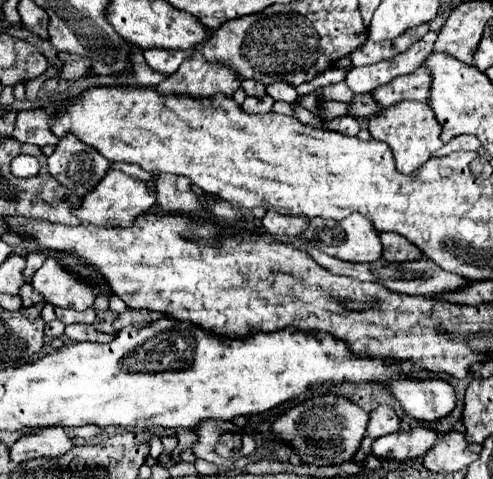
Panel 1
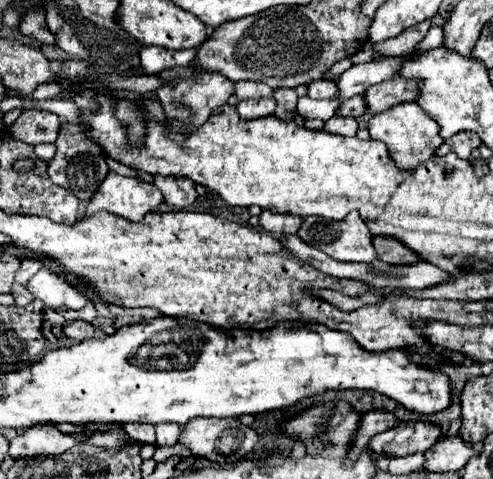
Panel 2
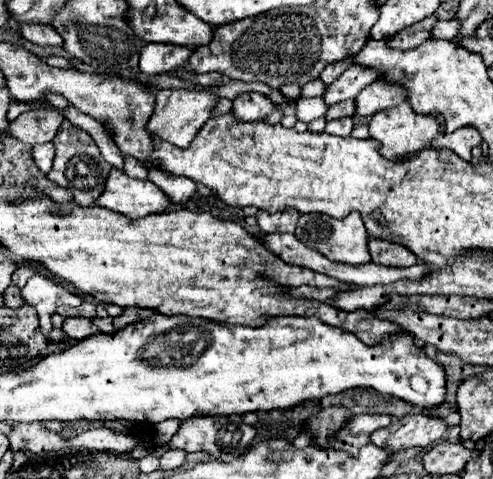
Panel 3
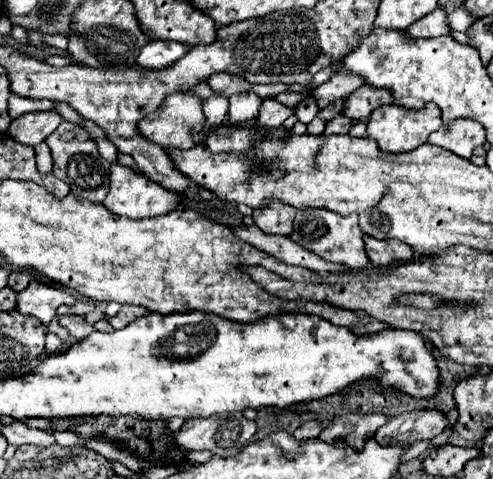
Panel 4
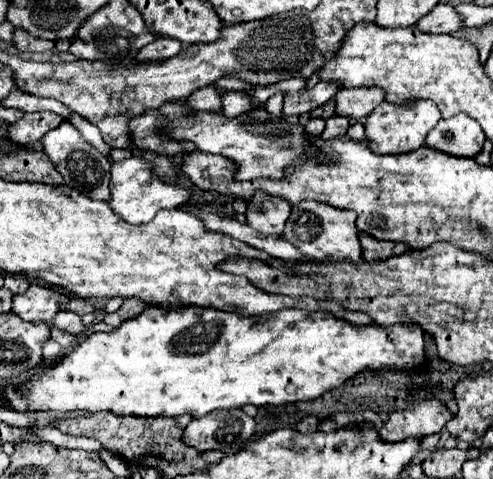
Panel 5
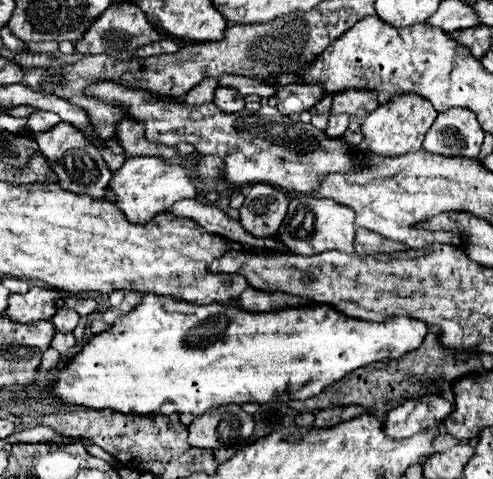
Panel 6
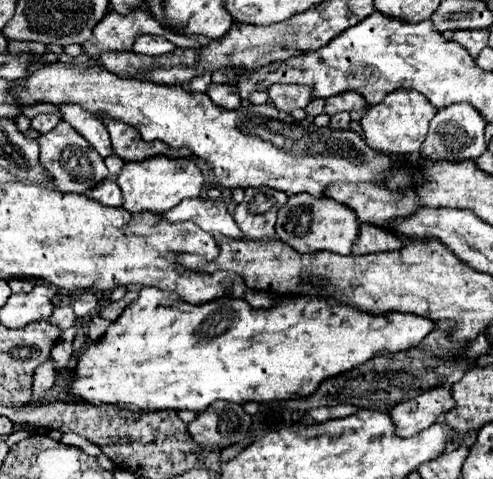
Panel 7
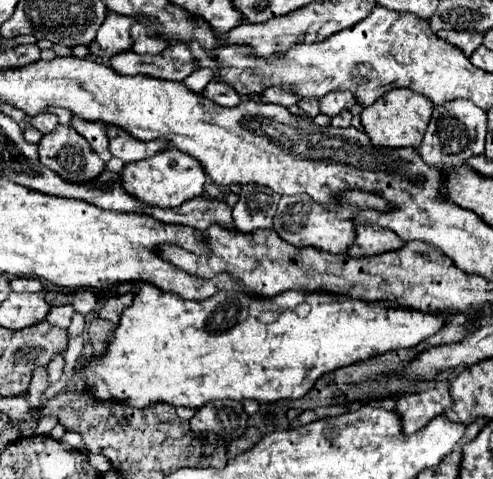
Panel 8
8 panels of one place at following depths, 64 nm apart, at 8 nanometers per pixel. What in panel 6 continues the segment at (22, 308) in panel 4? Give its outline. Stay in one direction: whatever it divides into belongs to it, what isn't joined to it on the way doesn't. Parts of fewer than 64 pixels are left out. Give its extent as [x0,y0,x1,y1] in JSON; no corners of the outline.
[6,286,64,324]

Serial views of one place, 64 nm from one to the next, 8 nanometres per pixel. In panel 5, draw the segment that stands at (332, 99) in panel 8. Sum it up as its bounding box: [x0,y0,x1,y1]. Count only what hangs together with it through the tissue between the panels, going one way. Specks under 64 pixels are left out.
[336,88,384,120]

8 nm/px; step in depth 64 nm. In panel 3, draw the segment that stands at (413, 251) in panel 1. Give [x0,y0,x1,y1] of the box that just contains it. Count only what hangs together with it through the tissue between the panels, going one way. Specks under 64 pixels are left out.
[370,238,418,268]

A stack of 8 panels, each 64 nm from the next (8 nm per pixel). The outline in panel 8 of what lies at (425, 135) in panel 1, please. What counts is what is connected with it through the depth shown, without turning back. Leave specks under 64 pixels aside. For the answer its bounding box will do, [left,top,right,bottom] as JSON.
[360,88,434,148]

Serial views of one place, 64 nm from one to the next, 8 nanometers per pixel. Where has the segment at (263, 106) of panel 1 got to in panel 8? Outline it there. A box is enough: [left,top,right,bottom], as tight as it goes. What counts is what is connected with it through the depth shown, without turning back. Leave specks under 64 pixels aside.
[204,80,240,106]

